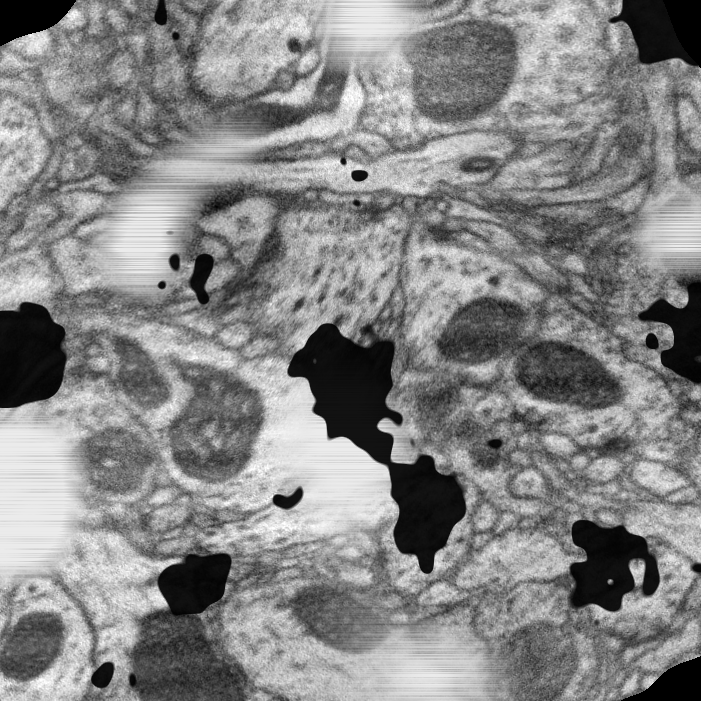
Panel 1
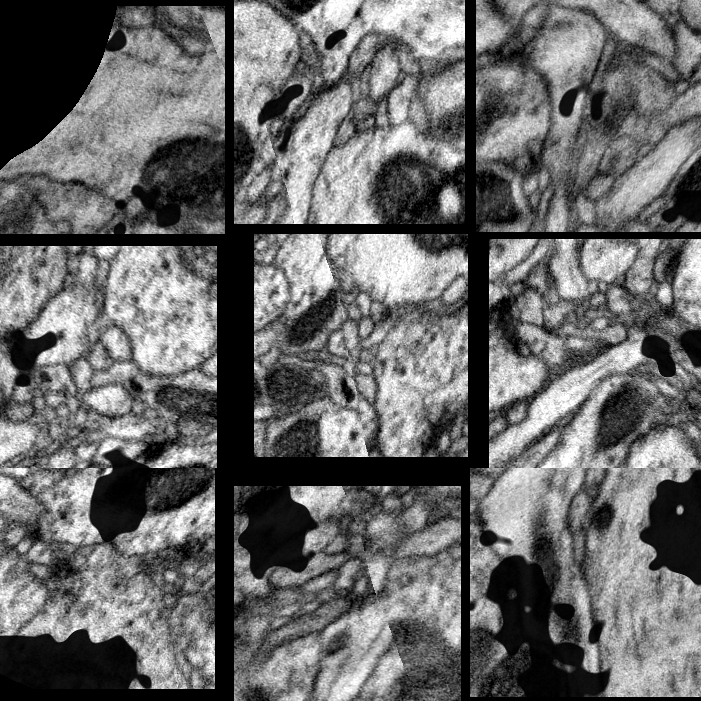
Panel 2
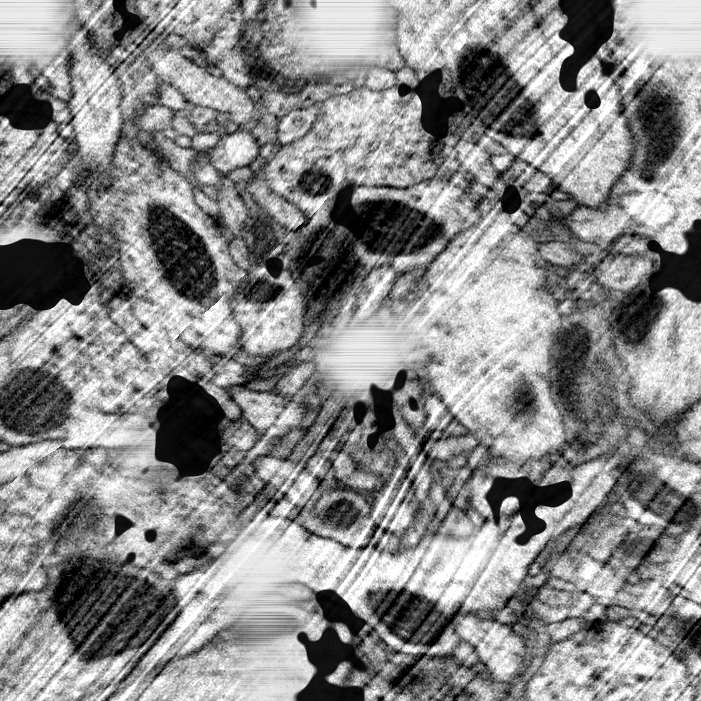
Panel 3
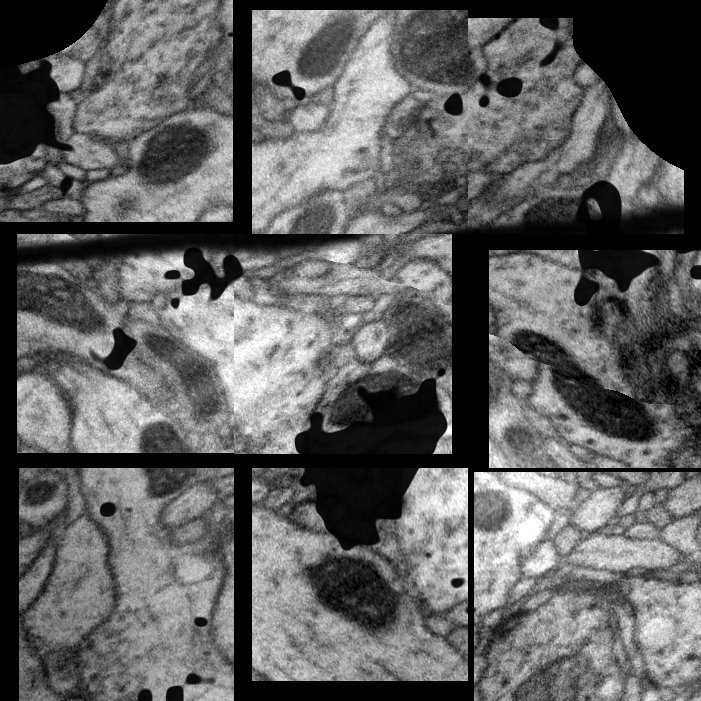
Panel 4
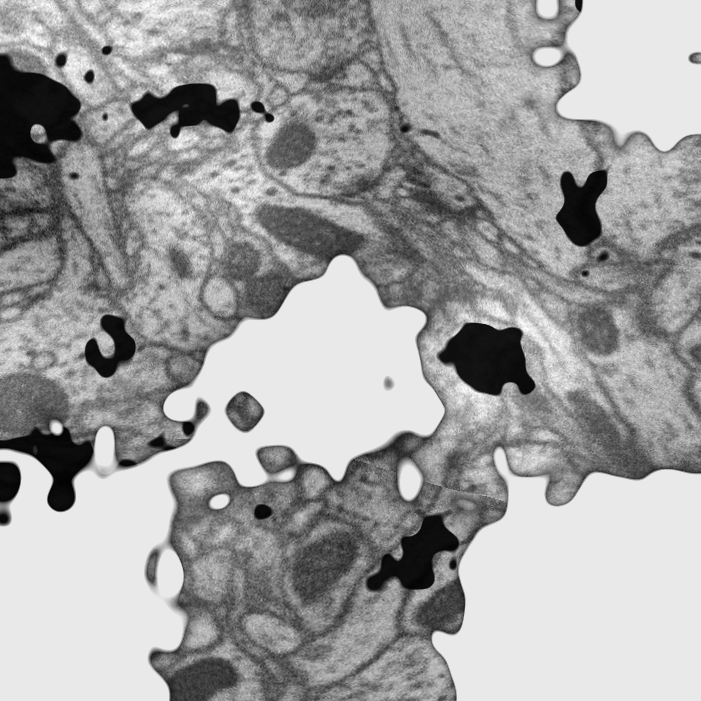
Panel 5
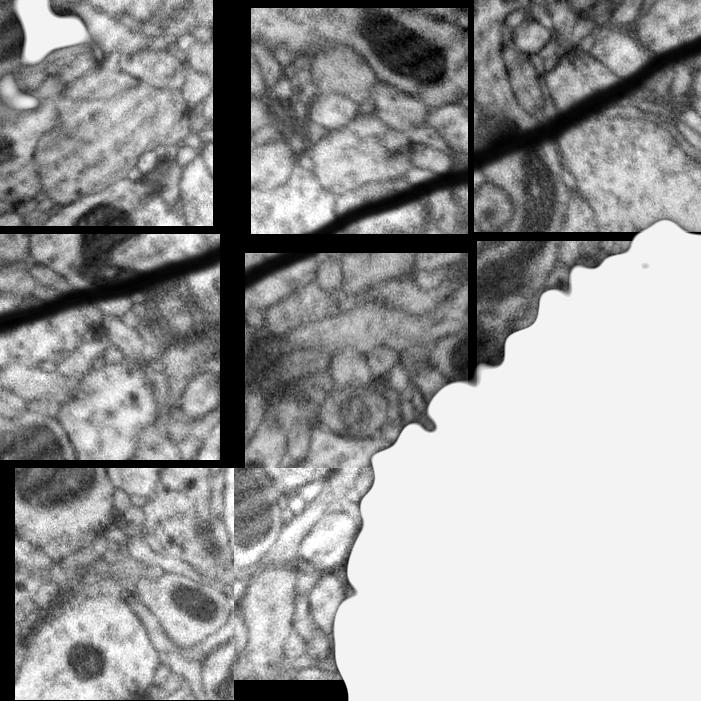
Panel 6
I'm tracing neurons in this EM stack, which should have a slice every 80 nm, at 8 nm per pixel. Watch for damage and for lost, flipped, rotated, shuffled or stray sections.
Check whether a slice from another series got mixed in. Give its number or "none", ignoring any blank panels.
6

